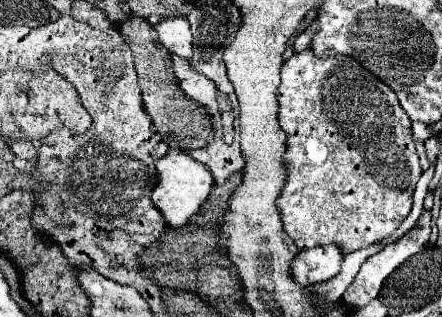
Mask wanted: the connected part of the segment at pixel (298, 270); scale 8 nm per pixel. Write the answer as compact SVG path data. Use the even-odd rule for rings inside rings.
M338 244L302 250L292 262L292 274L300 284L316 284L334 278L342 268L344 252Z

